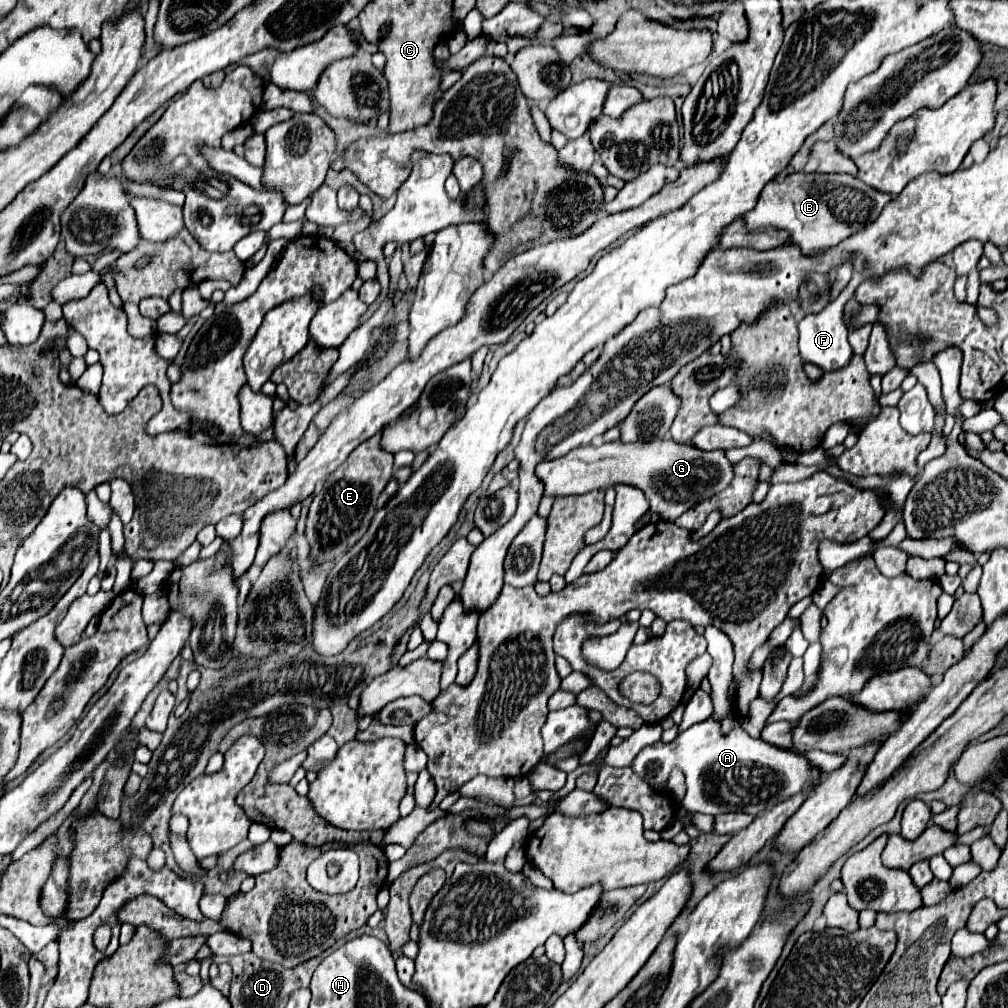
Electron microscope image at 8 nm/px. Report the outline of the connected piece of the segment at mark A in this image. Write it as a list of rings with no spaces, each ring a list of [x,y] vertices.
[[[706,720],[688,728],[670,744],[656,742],[644,748],[632,764],[632,770],[642,780],[662,788],[666,786],[672,768],[680,768],[686,774],[688,792],[684,796],[684,808],[688,812],[710,816],[724,812],[760,816],[770,806],[798,794],[808,782],[820,782],[820,770],[800,754],[776,748],[760,738],[752,738],[742,728],[734,728],[724,736],[716,720]]]

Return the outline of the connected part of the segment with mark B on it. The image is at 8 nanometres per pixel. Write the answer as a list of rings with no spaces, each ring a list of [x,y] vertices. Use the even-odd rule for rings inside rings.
[[[796,172],[786,176],[782,182],[772,180],[760,192],[756,208],[744,216],[746,226],[750,230],[774,226],[790,232],[790,240],[794,246],[802,250],[806,256],[814,256],[822,250],[838,246],[850,234],[862,230],[862,216],[868,216],[868,222],[876,220],[884,208],[892,200],[890,194],[882,194],[864,186],[854,176],[848,174],[804,174]]]

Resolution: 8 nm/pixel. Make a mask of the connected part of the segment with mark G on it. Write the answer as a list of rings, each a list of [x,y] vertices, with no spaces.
[[[652,440],[652,442],[632,442],[632,444],[606,442],[602,446],[592,446],[592,444],[580,446],[560,458],[540,462],[536,466],[536,474],[538,474],[538,478],[542,478],[544,496],[552,496],[552,498],[570,496],[570,494],[586,494],[594,488],[608,488],[608,486],[616,486],[616,484],[636,486],[646,494],[652,514],[658,514],[660,520],[668,520],[668,522],[674,522],[680,514],[684,514],[698,502],[722,492],[734,476],[732,464],[728,462],[728,458],[724,456],[722,450],[704,452],[690,444],[678,444],[674,440]]]

